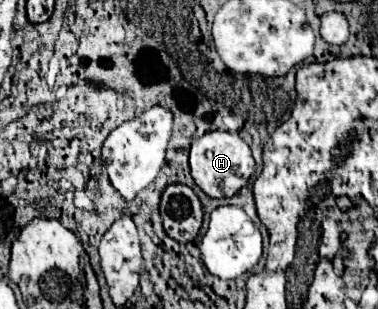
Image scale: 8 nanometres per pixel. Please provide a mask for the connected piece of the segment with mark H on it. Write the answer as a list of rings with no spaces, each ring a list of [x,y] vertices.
[[[210,131],[192,143],[190,171],[192,171],[196,185],[208,197],[232,197],[248,183],[248,179],[254,173],[254,167],[256,167],[256,163],[254,163],[254,157],[252,157],[248,143],[234,133]]]

